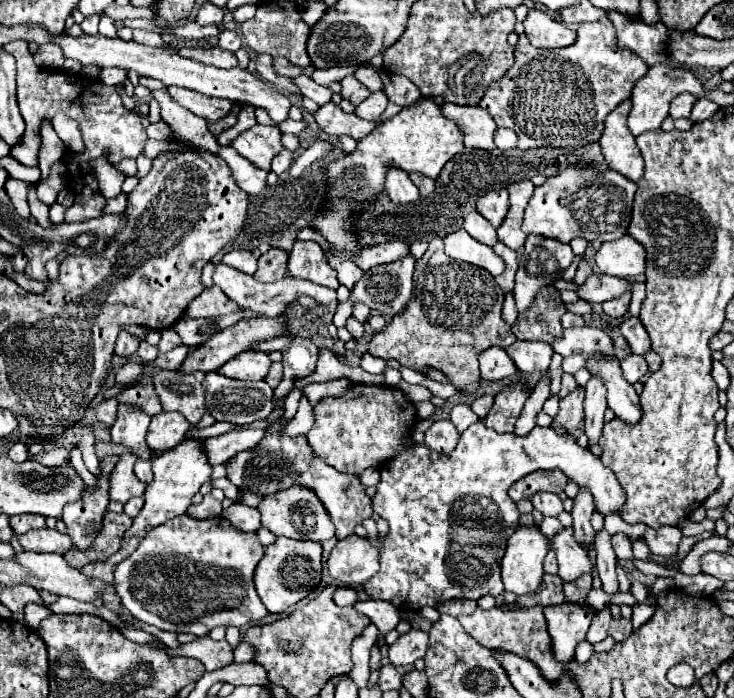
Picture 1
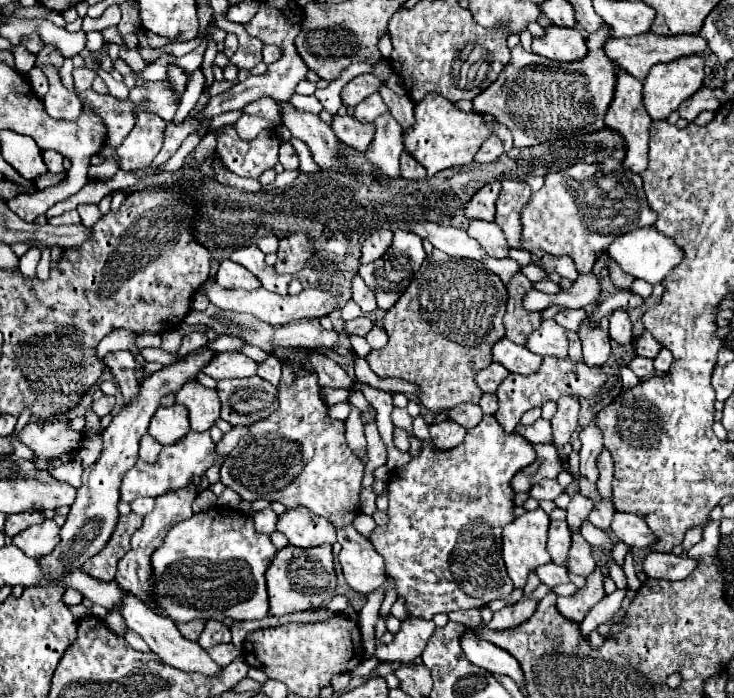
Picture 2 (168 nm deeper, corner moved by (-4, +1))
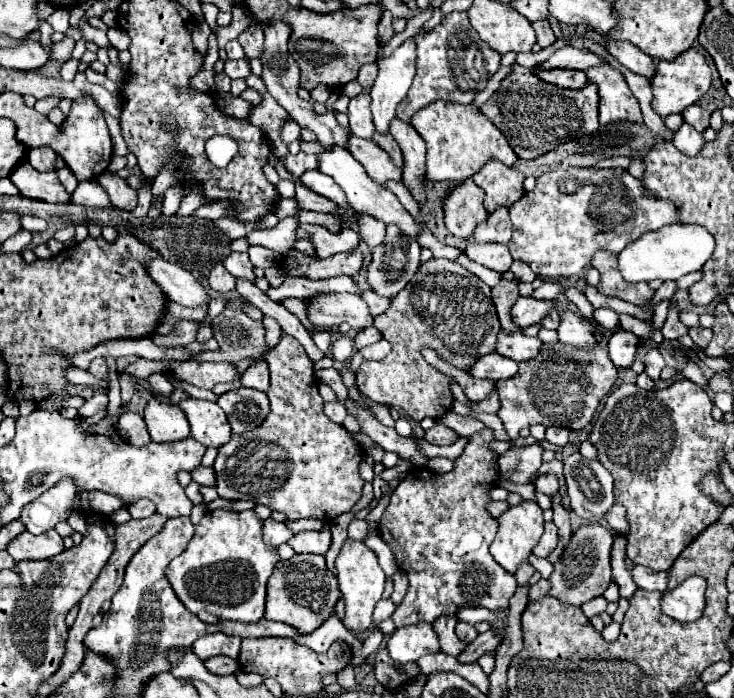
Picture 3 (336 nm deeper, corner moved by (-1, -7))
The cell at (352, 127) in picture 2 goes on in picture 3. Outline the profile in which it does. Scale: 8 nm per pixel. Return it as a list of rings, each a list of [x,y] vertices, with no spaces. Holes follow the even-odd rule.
[[[351,136],[349,152],[377,184],[385,184],[389,180],[401,180],[401,170],[393,164],[389,154],[383,152],[383,148],[379,148],[373,140]]]

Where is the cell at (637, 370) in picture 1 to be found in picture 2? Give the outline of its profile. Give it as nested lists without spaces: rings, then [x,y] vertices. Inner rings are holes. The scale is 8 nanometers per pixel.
[[[636,356],[636,358],[628,364],[628,368],[630,368],[640,380],[648,380],[648,378],[654,374],[654,366],[652,366],[652,360],[650,360],[650,358],[640,358],[640,356]]]

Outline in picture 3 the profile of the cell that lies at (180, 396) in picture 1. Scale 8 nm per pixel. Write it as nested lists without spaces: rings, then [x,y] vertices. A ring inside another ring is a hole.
[[[187,398],[179,406],[187,414],[187,420],[191,424],[191,436],[197,442],[207,448],[221,448],[229,442],[233,434],[231,426],[227,422],[225,412],[215,402]]]

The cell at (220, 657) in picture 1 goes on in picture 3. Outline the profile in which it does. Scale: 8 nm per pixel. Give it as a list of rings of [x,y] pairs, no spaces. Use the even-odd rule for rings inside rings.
[[[213,656],[213,658],[205,660],[205,666],[211,674],[217,674],[217,676],[227,676],[227,674],[237,672],[237,662],[229,656]]]

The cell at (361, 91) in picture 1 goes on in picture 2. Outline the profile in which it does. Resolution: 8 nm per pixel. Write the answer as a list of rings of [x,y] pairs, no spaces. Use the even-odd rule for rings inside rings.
[[[362,74],[362,76],[356,76],[352,78],[344,88],[342,88],[342,104],[346,108],[354,108],[358,106],[364,98],[368,98],[370,94],[374,94],[378,90],[382,82],[372,76],[372,74]]]

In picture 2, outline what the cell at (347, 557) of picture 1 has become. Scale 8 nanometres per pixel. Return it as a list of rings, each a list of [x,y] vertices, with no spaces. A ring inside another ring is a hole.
[[[354,526],[336,530],[342,546],[338,562],[346,582],[360,594],[368,594],[384,580],[384,560],[374,550],[370,540],[356,532]]]

